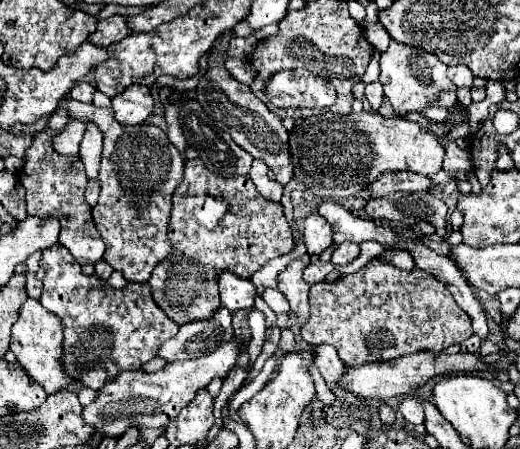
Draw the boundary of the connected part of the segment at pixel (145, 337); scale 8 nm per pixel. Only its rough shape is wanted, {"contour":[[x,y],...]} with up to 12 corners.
{"contour":[[59,243],[39,302],[63,322],[61,366],[99,390],[179,326],[147,282],[115,290]]}

